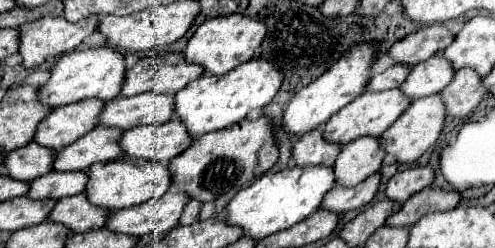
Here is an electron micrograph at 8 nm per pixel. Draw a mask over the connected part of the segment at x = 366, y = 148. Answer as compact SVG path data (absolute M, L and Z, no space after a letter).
M366 135L344 145L340 157L334 163L338 183L346 187L358 185L368 175L380 169L384 157L386 157L386 151L380 147L378 137Z

